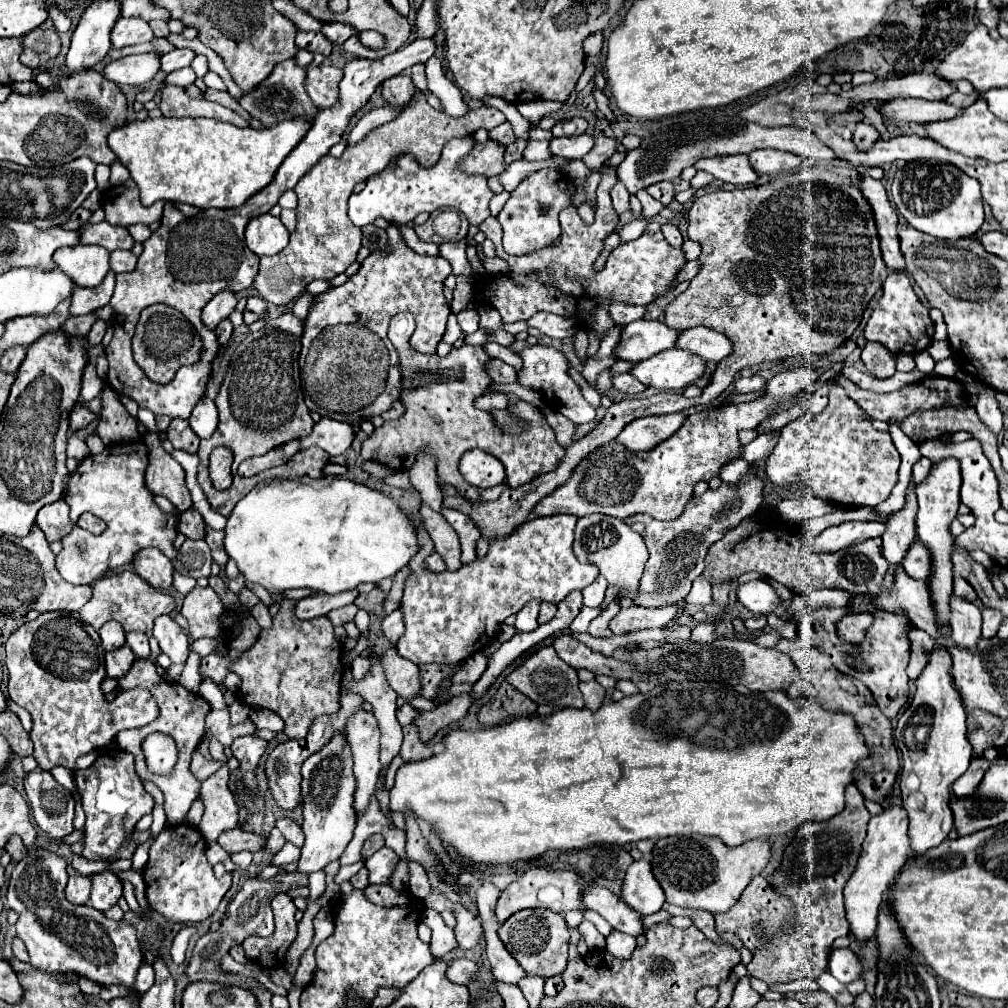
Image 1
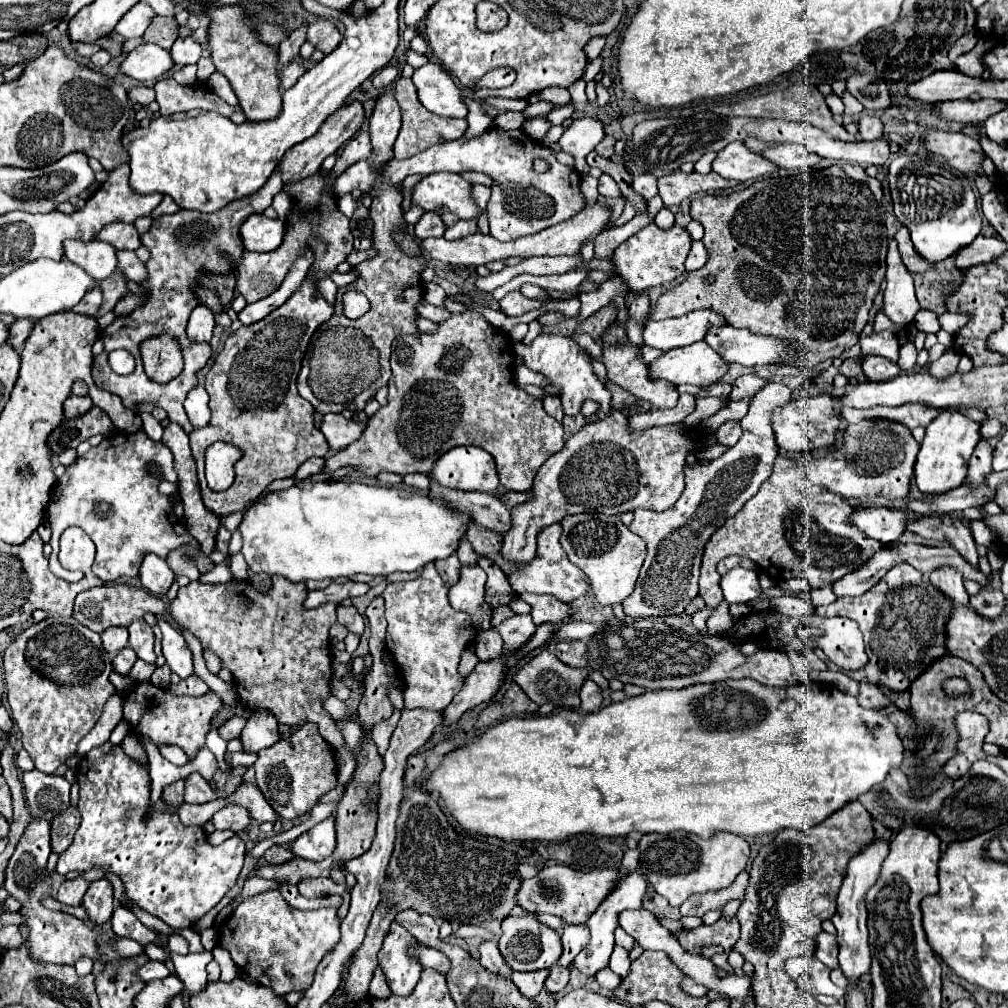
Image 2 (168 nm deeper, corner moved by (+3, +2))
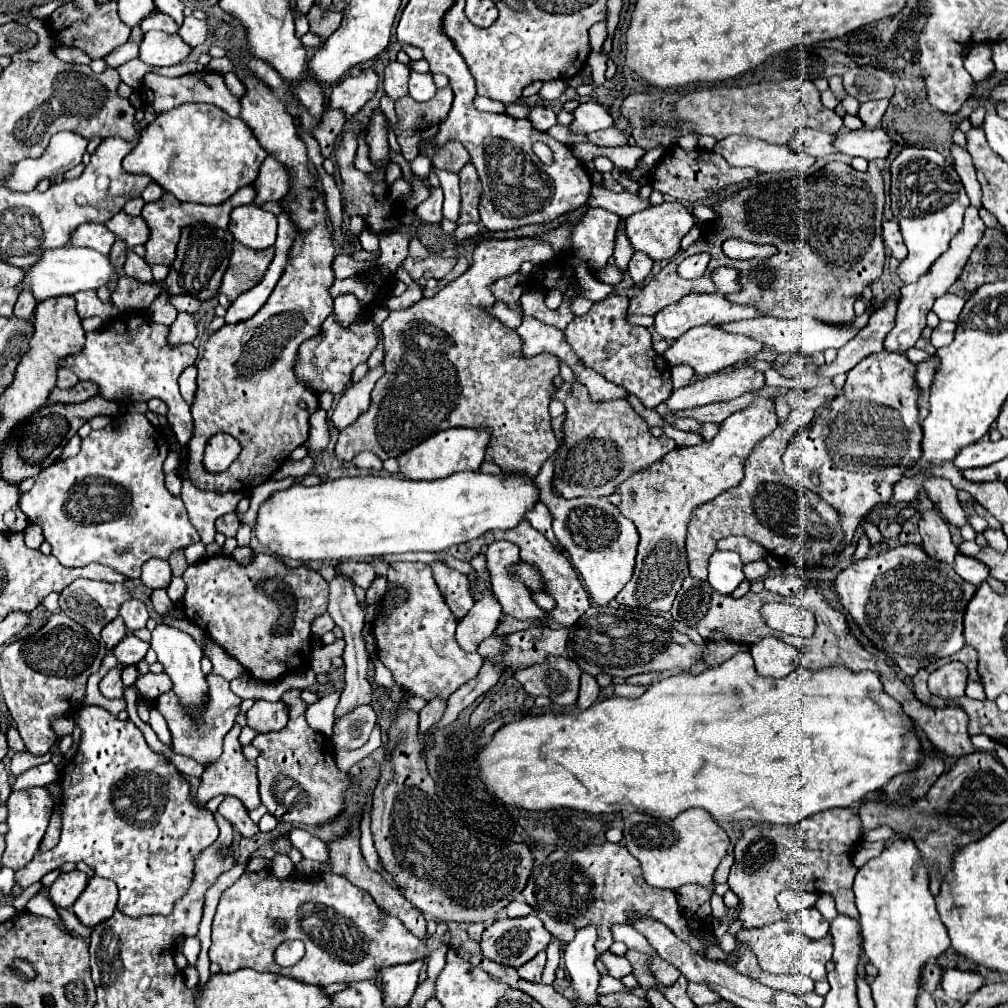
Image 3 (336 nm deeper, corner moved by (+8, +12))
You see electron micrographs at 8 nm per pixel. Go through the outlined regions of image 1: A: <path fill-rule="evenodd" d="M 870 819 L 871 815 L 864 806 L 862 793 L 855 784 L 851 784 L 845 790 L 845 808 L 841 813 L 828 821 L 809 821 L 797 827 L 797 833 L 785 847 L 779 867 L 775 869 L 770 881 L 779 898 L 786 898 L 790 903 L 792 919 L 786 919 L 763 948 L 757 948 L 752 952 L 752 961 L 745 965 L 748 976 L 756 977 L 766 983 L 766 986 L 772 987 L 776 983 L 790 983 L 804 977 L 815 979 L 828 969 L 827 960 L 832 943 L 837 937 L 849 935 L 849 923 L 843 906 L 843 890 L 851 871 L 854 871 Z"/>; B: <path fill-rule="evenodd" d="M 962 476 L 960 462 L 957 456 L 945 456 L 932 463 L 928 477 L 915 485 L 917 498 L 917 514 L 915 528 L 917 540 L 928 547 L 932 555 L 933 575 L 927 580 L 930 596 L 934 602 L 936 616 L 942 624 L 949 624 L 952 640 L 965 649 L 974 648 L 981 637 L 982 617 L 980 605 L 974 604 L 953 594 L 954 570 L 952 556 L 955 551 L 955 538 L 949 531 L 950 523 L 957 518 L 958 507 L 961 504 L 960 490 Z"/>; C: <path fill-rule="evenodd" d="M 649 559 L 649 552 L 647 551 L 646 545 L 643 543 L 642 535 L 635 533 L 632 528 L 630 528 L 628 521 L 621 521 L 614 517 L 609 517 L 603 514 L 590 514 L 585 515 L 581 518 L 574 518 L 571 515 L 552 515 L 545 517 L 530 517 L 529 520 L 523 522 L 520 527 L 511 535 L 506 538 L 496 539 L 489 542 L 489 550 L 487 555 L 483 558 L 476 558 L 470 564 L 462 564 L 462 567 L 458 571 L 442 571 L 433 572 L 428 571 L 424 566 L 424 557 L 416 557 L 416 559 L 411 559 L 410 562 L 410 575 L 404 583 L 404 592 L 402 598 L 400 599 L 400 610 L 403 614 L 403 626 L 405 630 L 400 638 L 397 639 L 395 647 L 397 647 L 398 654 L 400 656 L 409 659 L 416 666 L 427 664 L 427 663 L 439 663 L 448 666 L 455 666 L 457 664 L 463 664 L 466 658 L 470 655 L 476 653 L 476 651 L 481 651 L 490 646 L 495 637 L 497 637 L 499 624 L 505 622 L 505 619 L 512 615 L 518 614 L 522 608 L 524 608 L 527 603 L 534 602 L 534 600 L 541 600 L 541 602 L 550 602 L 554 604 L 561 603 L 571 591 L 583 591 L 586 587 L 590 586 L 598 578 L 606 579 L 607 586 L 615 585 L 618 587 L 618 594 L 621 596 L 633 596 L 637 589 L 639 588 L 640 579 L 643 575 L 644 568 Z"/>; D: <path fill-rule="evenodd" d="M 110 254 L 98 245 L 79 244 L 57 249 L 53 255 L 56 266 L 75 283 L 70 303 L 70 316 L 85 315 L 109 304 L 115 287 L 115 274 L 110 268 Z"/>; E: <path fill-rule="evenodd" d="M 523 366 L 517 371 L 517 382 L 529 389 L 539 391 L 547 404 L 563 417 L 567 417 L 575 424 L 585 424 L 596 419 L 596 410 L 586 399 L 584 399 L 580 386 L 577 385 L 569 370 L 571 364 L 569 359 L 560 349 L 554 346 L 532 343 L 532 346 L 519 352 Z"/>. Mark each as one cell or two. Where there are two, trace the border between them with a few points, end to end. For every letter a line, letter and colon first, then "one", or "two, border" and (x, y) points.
A: one
B: two, border (952, 593), (948, 603), (949, 623)
C: two, border (577, 518), (573, 528), (573, 555), (579, 562), (593, 564), (597, 568), (599, 575)
D: two, border (110, 269), (95, 286), (75, 286)
E: one

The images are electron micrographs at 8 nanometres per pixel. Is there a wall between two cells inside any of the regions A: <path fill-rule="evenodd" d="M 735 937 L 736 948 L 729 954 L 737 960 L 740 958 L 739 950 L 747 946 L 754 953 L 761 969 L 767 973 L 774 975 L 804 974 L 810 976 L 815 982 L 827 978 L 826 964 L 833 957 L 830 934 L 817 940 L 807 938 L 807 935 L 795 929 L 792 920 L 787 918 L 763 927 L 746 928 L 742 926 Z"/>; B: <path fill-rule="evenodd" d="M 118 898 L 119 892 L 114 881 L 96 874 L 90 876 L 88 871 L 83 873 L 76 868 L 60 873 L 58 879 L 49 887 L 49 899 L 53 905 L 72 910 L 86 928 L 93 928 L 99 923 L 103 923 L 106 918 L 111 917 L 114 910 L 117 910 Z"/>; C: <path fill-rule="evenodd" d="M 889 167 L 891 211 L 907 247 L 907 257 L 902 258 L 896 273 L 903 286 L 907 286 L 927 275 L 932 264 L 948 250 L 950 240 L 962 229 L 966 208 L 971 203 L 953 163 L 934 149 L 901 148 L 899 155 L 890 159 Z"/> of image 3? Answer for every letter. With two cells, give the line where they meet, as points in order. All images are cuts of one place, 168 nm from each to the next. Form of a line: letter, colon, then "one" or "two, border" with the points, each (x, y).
A: one
B: two, border (90, 876), (85, 888), (73, 902), (71, 909)
C: one

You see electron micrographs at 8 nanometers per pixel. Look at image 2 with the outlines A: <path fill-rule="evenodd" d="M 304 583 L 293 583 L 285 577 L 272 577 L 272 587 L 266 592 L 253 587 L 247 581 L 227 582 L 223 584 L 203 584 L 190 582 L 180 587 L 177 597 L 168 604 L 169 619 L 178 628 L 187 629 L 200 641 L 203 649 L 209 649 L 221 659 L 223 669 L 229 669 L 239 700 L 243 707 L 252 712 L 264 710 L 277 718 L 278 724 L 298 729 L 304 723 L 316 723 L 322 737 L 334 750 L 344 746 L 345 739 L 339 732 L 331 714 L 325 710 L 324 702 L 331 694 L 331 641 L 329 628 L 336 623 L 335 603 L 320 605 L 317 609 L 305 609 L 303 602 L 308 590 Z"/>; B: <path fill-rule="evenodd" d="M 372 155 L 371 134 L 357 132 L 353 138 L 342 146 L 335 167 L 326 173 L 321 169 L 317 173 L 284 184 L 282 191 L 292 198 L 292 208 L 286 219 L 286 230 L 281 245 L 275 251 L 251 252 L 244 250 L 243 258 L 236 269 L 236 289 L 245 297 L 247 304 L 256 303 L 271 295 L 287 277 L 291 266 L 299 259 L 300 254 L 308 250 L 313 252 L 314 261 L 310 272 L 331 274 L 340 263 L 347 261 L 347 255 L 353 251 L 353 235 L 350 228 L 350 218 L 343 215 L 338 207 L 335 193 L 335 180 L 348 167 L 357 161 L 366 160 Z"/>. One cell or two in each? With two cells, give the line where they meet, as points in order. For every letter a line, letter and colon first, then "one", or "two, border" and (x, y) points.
A: one
B: one

